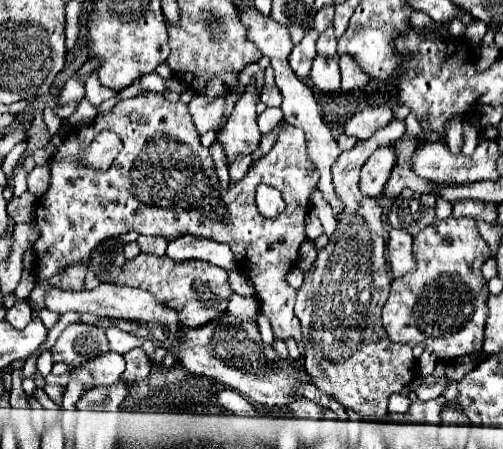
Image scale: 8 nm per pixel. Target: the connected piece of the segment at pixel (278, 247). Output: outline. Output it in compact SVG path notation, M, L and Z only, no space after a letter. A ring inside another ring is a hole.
M147 91L139 97L119 101L109 113L99 113L89 127L71 131L53 153L49 167L51 167L51 185L37 205L37 227L41 231L41 237L37 239L35 245L35 259L37 259L39 281L61 273L65 267L73 265L75 261L87 259L101 241L109 237L117 237L127 231L137 231L139 235L157 235L157 237L165 237L167 241L191 233L203 239L227 243L233 249L239 271L253 281L255 297L259 301L261 313L269 319L275 339L281 341L295 339L299 353L303 357L301 325L293 313L297 291L289 287L285 281L289 269L295 267L297 251L301 243L307 239L305 217L309 213L309 195L317 187L317 169L313 169L313 163L307 157L305 135L301 133L301 129L281 127L279 137L271 147L271 151L263 159L257 159L251 165L243 181L231 183L231 189L223 191L219 187L209 149L201 145L199 135L193 129L193 121L189 117L187 105L181 101L169 101L161 93ZM105 129L117 133L123 139L123 151L113 161L109 171L93 171L81 167L77 159L79 151L85 149L95 139L95 135ZM261 183L279 189L283 195L285 211L275 219L267 219L257 211L255 189Z

